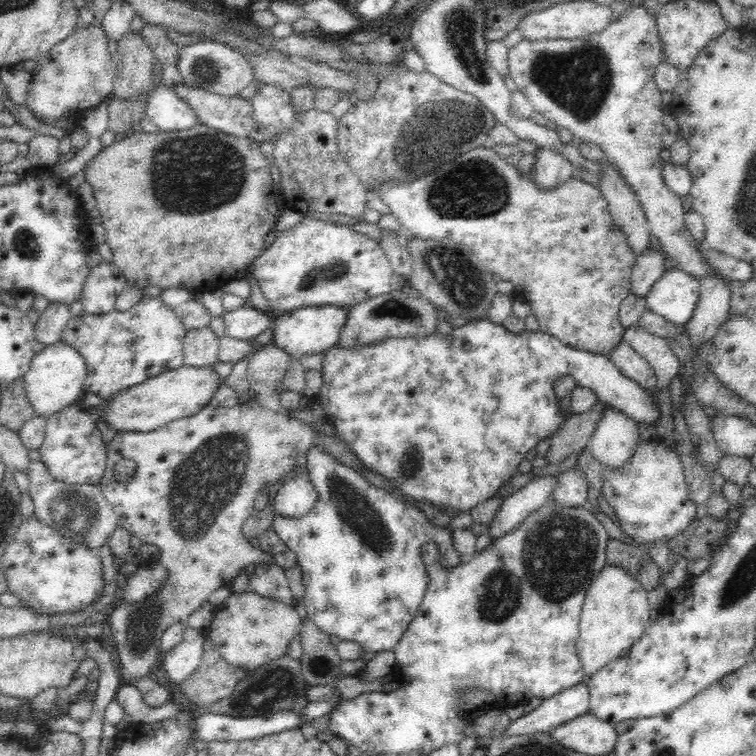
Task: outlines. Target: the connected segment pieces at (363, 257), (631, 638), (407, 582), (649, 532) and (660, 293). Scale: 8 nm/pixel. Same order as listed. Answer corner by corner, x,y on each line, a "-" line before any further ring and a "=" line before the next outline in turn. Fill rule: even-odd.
305,215
304,218
298,224
290,229
279,232
274,242
270,244
268,249
263,250
263,254
258,256
254,261
254,270
251,274
256,278
260,286
260,290
263,293
265,299
268,301
271,310
274,310
276,314
284,314
284,312
290,312
291,310
307,307
307,306
326,306
326,305
340,305
353,307
359,302
365,301
367,298
372,298
373,296
378,296
381,294
389,293
390,291
395,291
402,286
402,277
397,275
390,265
389,259
383,252
382,247
379,243
370,239
364,233
356,232
350,227
350,221
347,221
345,225
337,224
336,222
326,221
316,219
=
606,564
602,572
592,581
586,594
585,603
580,620
580,633
577,641
576,651
582,662
585,675
591,677
598,670
602,670
608,662
617,660
620,652
628,650
642,638
642,632
650,624
650,606
646,596
647,590
621,566
=
319,440
318,445
312,445
305,455
306,462
304,465
308,468
307,477
314,483
314,488
318,491
318,500
314,502
314,508
308,514
300,516
300,518
288,518
275,514
271,525
274,527
274,531
278,533
279,539
296,554
297,562
301,566
302,582
305,587
302,603
307,609
307,618
314,622
314,625
326,635
335,634
341,640
356,642
359,646
362,646
364,651
379,653
393,650
410,627
411,622
414,621
429,583
428,571
426,571
426,565
424,565
422,555
420,555
421,547
433,543
436,546
437,560
444,570
452,570
460,564
460,553
456,551
456,547
452,542
452,531
432,524
432,521
426,517
426,513
407,503
398,490
388,492
386,489
374,487
354,467
346,466
330,454
326,454
321,440
=
660,439
640,440
634,448
634,454
630,456
630,462
624,464
618,470
603,470
603,496
614,508
615,515
619,518
618,525
640,544
646,541
656,543
658,541
671,542
678,533
681,533
692,521
696,520
696,504
688,497
688,486
684,481
684,469
678,453
672,452
661,444
=
682,270
662,273
650,287
647,306
668,322
683,325
694,312
700,281

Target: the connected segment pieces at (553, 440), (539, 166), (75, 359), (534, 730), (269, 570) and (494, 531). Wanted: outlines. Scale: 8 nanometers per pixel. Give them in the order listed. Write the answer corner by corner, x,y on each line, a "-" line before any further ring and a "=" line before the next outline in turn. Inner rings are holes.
598,401
590,410
574,412
566,418
550,438
550,449
544,455
548,464
560,462
585,448
606,408
609,408
608,404
=
538,147
535,152
535,183
541,190
556,188
574,176
575,167
558,151
550,147
=
62,341
46,345
33,356
29,370
22,378
26,399
35,413
45,418
59,410
75,407
76,401
85,392
86,373
84,357
73,346
=
578,683
561,690
558,694
545,698
536,710
524,713
511,721
507,736
526,736
526,734
546,734
557,726
588,712
589,688
=
276,563
273,565
257,565
249,574
248,589
265,598
274,598
279,602
295,606
295,598
288,587
288,579
284,569
=
555,475
534,478
532,482
528,482
526,486
517,490
514,494
504,497
499,511
494,515
494,518
486,524
486,531
489,532
491,540
500,538
500,536
504,536
506,532
510,532
512,529
516,528
531,512
534,512
540,505
543,505
547,496
553,494
553,488
556,483
557,476

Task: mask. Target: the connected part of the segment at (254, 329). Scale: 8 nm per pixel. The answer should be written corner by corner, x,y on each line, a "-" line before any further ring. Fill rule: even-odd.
250,303
232,311
224,311
221,317
226,335
235,339
253,339
268,328
271,320
268,314

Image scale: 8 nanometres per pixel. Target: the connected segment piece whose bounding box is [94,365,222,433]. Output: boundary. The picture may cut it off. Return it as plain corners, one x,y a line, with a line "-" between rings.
182,365
180,368
168,369
136,386
120,390
113,400
106,401
108,406
99,410
99,417
94,421
105,420
116,429
116,433
156,430
179,418
192,416
209,405
220,384
222,378
212,365
201,367

